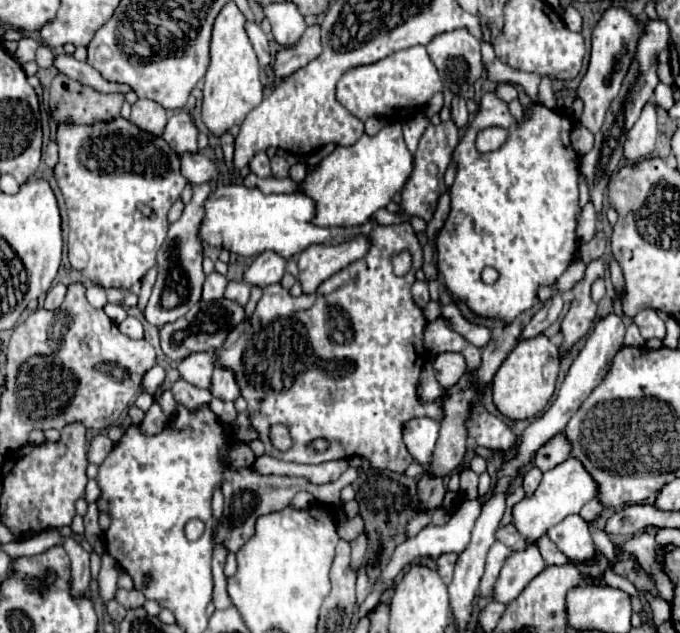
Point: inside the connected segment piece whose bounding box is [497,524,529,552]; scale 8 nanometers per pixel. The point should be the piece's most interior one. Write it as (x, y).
(509, 536)

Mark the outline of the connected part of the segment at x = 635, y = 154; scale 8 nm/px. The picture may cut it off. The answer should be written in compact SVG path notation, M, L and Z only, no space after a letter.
M647 102L639 120L627 134L625 158L637 162L639 158L651 154L655 148L655 136L657 136L657 106L653 102Z

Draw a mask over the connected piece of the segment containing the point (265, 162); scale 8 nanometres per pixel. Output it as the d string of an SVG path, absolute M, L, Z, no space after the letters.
M259 152L253 160L251 160L251 172L257 174L259 178L269 178L271 176L271 168L269 168L269 158L265 152Z

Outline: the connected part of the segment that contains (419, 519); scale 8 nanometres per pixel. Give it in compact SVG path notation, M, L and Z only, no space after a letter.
M419 512L407 525L406 535L412 537L417 535L425 526L431 523L431 512Z

